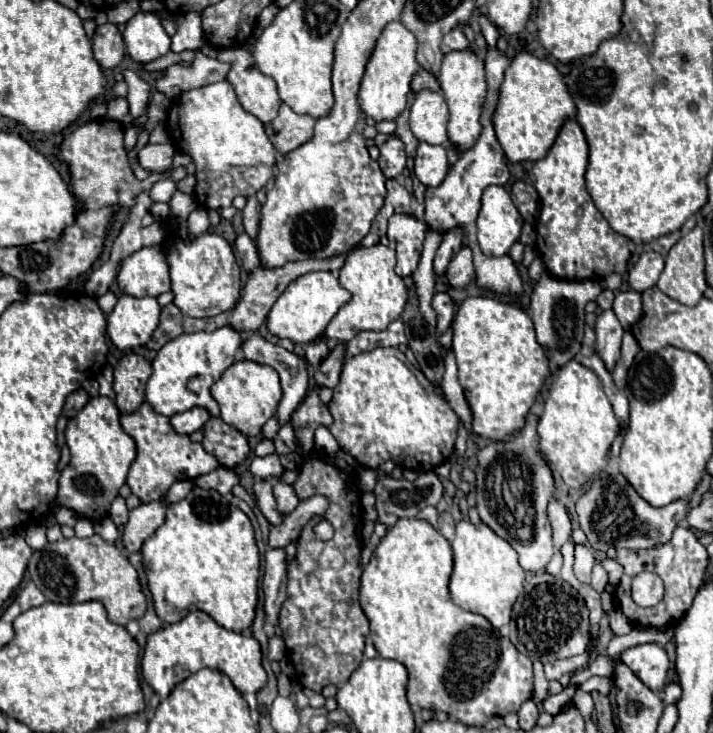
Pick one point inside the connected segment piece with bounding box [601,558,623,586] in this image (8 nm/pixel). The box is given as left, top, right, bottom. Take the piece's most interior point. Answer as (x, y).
(613, 569)

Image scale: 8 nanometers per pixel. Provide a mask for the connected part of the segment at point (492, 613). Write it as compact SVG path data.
M461 520L457 524L453 548L453 574L449 578L449 594L451 600L463 610L485 616L495 628L501 628L511 622L511 610L521 594L525 582L525 570L519 566L517 552L499 538L489 526L483 522L471 524L469 520Z

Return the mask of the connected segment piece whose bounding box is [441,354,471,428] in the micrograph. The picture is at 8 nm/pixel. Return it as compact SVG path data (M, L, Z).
M447 354L445 356L445 374L443 374L443 380L441 380L441 386L445 390L445 396L447 396L447 402L449 406L457 412L457 416L465 422L465 426L469 428L469 420L471 420L471 410L469 410L469 404L463 396L463 388L459 386L457 382L457 364L455 364L455 356L453 354Z

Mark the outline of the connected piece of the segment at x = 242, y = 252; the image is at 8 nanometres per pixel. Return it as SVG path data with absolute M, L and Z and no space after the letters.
M245 232L237 234L235 248L237 248L237 254L239 254L241 264L245 266L245 270L253 270L253 268L259 266L259 256L257 256L255 240L249 234L245 234Z

